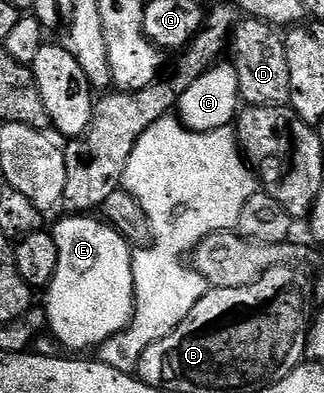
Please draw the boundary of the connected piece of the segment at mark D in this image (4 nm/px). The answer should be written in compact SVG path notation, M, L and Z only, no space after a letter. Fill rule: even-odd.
M253 18L239 19L228 41L228 60L234 65L234 73L238 79L238 95L247 105L289 105L290 79L286 41L275 25Z

